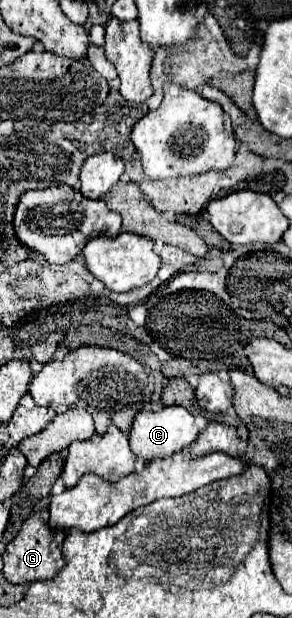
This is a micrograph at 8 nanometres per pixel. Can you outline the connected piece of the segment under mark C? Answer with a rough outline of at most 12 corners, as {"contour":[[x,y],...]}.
{"contour":[[183,406],[135,416],[129,444],[149,462],[195,442]]}

